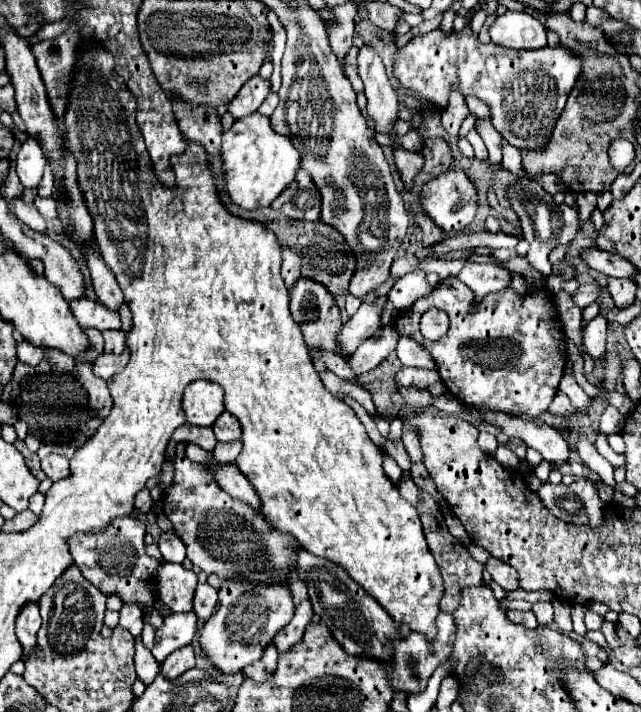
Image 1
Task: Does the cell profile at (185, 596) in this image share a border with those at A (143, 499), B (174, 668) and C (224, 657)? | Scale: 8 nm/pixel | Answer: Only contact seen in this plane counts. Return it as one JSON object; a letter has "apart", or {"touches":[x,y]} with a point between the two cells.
{"A":"apart","B":"apart","C":"apart"}

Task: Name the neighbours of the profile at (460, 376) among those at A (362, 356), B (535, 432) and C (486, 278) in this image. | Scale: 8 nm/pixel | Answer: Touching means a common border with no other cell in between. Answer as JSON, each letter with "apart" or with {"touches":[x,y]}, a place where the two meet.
{"A":{"touches":[396,330]},"B":{"touches":[508,412]},"C":{"touches":[467,285]}}

